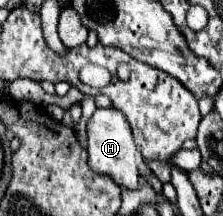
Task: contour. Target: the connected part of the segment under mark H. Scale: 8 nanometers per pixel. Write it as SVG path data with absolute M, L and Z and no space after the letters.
M97 109L87 123L87 137L89 137L89 147L87 147L89 167L99 175L111 177L117 185L125 189L137 189L139 169L137 169L135 143L133 143L129 123L123 119L123 113L115 109Z

